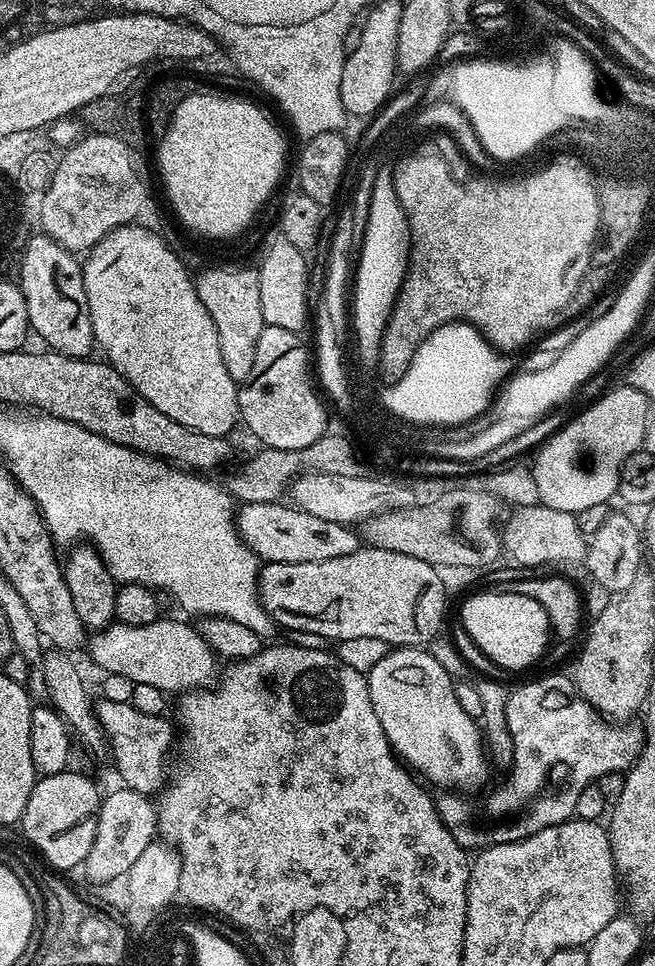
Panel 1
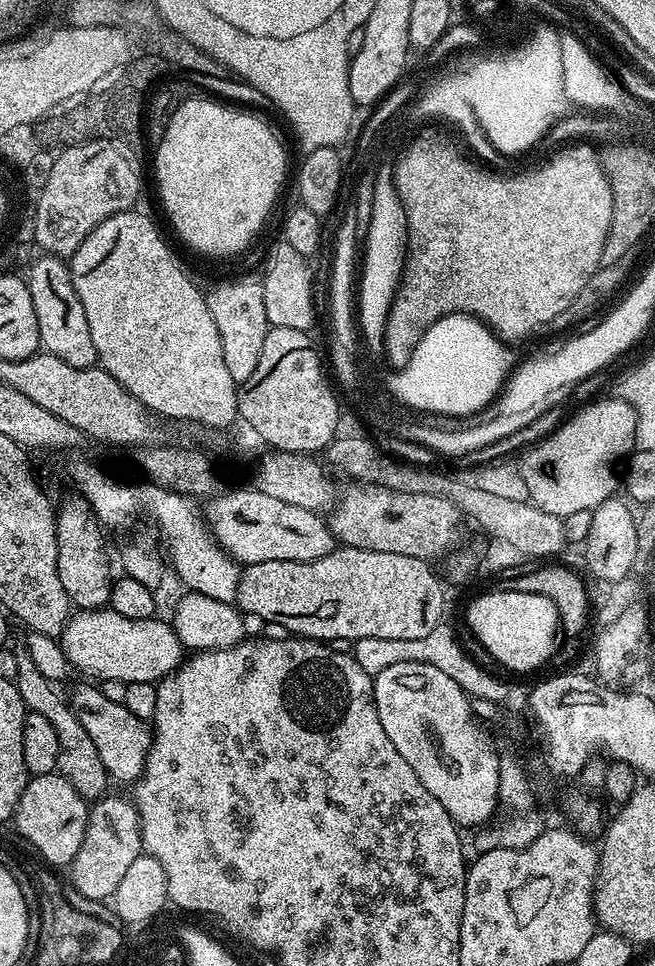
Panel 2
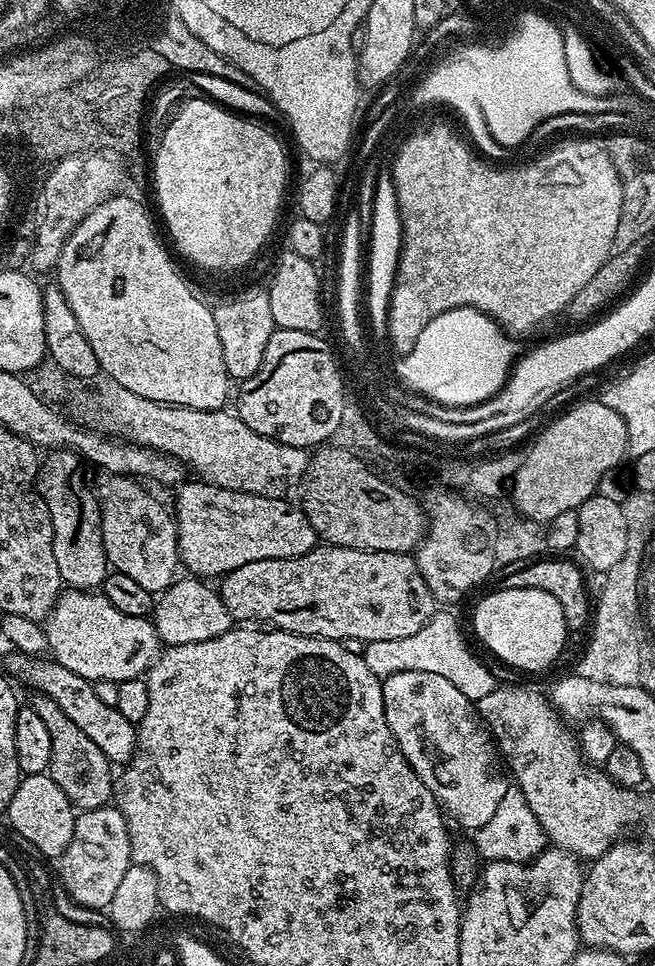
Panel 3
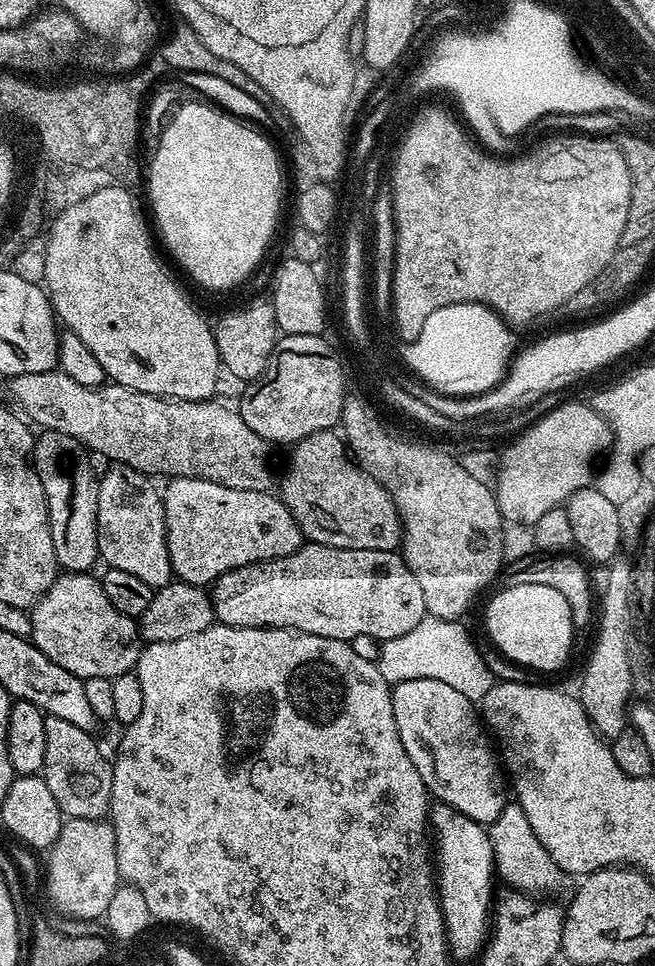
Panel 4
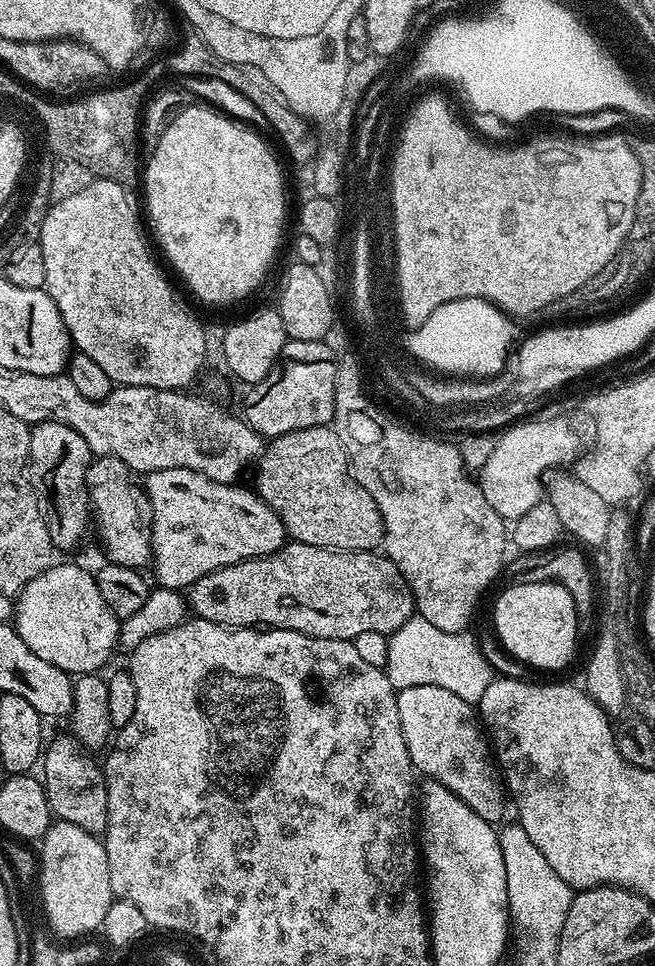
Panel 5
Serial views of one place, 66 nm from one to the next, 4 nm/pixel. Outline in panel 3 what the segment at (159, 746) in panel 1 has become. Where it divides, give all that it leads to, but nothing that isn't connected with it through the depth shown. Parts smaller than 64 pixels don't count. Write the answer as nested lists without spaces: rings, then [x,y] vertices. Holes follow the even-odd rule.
[[[15,650],[9,653],[6,672],[17,685],[25,684],[26,687],[33,688],[33,693],[54,698],[60,709],[98,745],[98,750],[102,750],[102,754],[106,754],[106,758],[114,766],[123,766],[132,759],[136,752],[137,725],[126,722],[126,718],[118,714],[116,707],[106,706],[106,702],[102,702],[102,698],[94,694],[93,681],[82,678],[82,674],[74,674],[74,670],[66,670],[66,666],[51,658],[28,656]]]

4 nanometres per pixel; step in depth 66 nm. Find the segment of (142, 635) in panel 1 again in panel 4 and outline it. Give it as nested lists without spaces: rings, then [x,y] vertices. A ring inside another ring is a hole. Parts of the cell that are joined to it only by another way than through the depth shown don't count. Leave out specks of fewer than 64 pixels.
[[[64,572],[57,575],[56,581],[50,585],[48,592],[36,601],[30,612],[32,633],[30,639],[50,662],[58,662],[62,670],[70,670],[70,674],[79,676],[81,680],[90,678],[106,678],[121,676],[123,672],[133,671],[136,660],[140,656],[140,648],[128,648],[132,639],[137,639],[138,624],[133,617],[122,614],[110,606],[110,598],[106,598],[106,590],[99,579],[96,580],[88,572]]]

